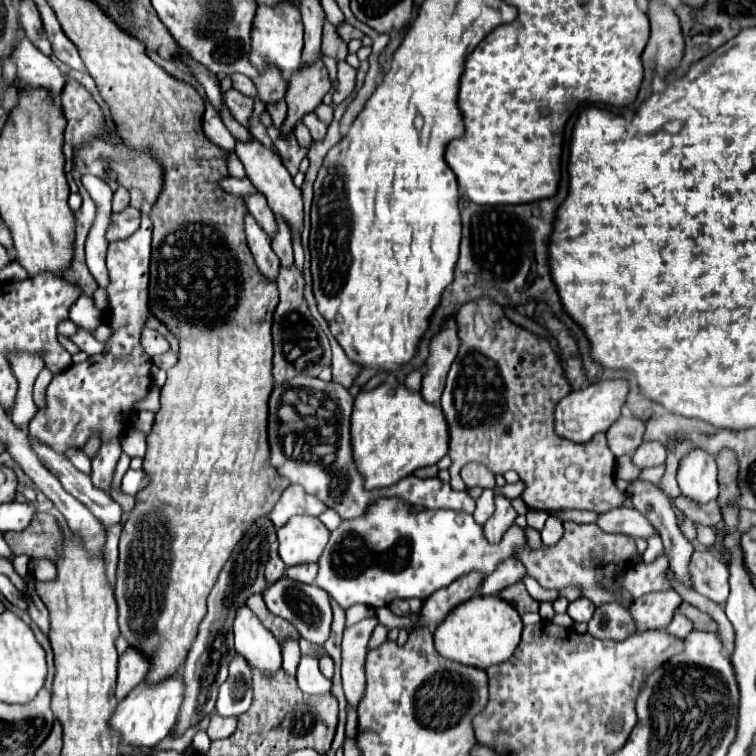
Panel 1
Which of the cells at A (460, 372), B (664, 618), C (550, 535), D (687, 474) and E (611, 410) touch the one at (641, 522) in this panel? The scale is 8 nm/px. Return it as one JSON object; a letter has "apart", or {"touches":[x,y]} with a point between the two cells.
{"A":{"touches":[611,509]},"B":"apart","C":"apart","D":"apart","E":"apart"}

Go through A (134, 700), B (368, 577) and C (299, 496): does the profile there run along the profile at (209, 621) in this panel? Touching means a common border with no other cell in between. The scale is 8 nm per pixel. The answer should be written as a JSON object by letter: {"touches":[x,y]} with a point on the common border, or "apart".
{"A":{"touches":[182,699]},"B":"apart","C":{"touches":[272,522]}}

